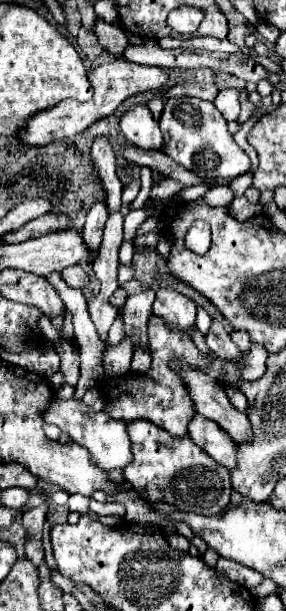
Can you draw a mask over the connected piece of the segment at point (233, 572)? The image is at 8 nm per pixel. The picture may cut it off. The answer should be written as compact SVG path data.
M218 558L218 564L216 564L216 570L224 572L230 580L236 580L240 584L244 584L248 590L252 590L254 586L258 586L262 582L262 574L258 574L256 570L244 566L244 564L238 564L238 562L232 562L232 560L226 560L226 558Z

